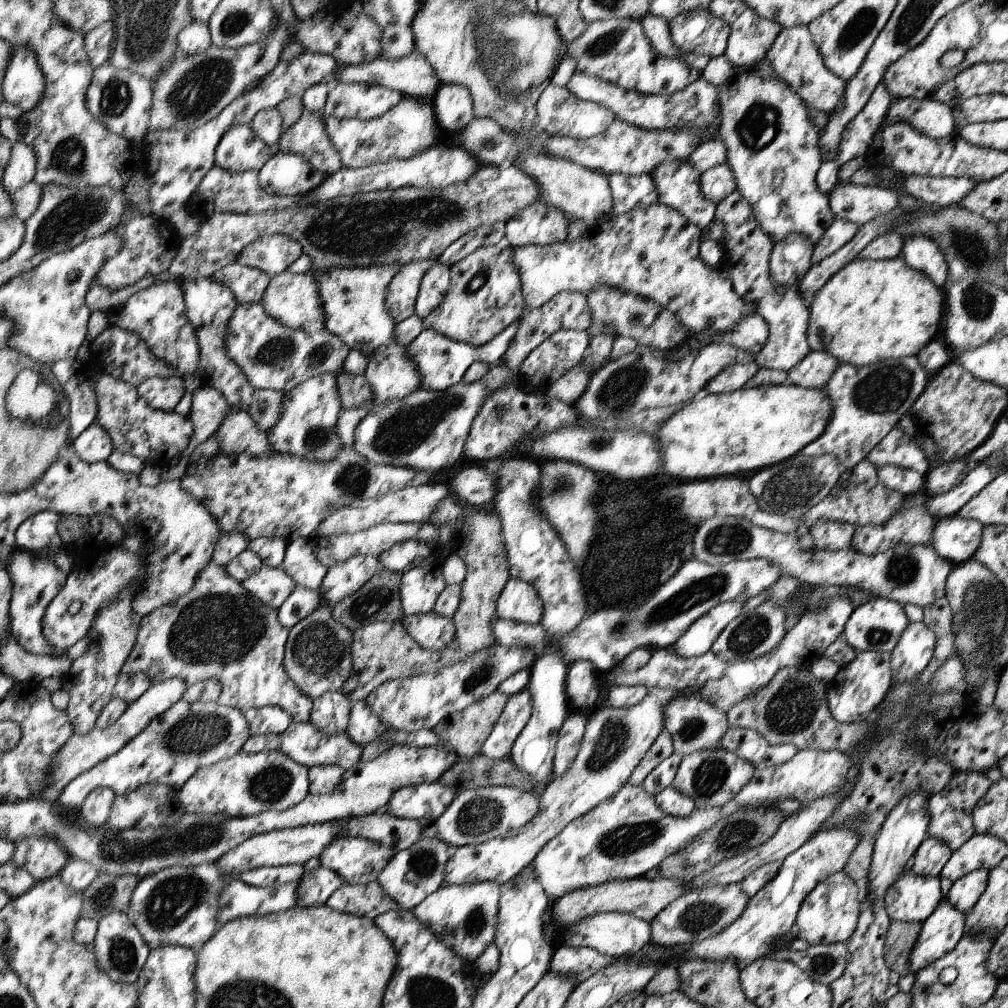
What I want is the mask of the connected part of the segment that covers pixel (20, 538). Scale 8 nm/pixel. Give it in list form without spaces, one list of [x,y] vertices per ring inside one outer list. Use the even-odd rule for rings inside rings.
[[[50,510],[38,512],[24,520],[15,533],[15,549],[37,554],[59,540],[59,523],[62,515]]]

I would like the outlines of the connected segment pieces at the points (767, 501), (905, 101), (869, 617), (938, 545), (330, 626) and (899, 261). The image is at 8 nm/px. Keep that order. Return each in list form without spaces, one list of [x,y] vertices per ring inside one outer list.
[[[799,453],[784,462],[757,471],[748,486],[762,512],[774,512],[798,520],[830,494],[844,471],[836,456],[832,454],[822,454],[814,458]]]
[[[899,97],[890,104],[885,122],[908,122],[914,130],[926,134],[932,140],[952,136],[957,132],[956,120],[952,114],[952,105],[941,104],[936,100],[919,100],[911,97]]]
[[[874,598],[855,608],[854,613],[848,618],[848,622],[844,626],[843,636],[857,653],[873,651],[891,654],[894,646],[898,644],[900,636],[902,636],[902,630],[908,626],[908,622],[903,604],[898,604],[894,600]]]
[[[958,514],[935,520],[932,543],[940,558],[954,566],[963,564],[976,554],[984,525],[973,519],[962,518]]]
[[[322,600],[320,606],[305,620],[292,626],[283,657],[283,664],[292,682],[312,700],[329,691],[341,691],[352,672],[351,632],[334,620],[331,607],[331,604]]]
[[[856,256],[812,296],[807,331],[809,348],[830,354],[841,364],[849,363],[858,367],[887,359],[917,356],[920,349],[935,339],[941,326],[944,302],[944,289],[936,288],[926,274],[908,266],[901,257],[864,259]]]

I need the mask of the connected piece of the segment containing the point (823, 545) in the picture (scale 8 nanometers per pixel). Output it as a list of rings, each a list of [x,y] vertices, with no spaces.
[[[820,518],[808,530],[813,537],[815,548],[834,551],[851,548],[850,544],[852,544],[855,527],[849,523]]]

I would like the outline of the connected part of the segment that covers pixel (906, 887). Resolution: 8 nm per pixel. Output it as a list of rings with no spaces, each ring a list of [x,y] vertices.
[[[914,856],[908,860],[902,876],[884,894],[891,921],[924,923],[943,898],[940,878],[914,874],[913,864]]]

